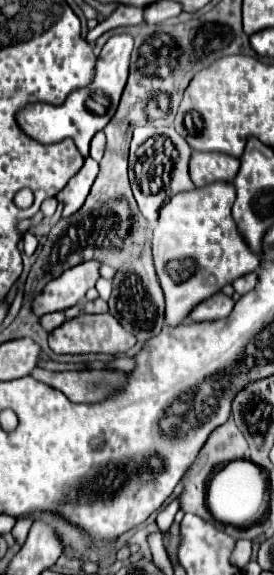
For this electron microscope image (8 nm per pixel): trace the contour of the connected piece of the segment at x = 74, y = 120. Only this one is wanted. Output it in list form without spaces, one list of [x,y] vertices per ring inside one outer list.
[[[117,34],[111,36],[107,40],[107,44],[103,46],[99,60],[97,60],[97,68],[95,68],[95,80],[81,88],[75,90],[73,94],[69,94],[69,98],[61,104],[61,106],[49,106],[49,104],[29,104],[25,106],[19,114],[19,126],[35,140],[51,144],[51,142],[59,142],[63,138],[73,138],[75,146],[79,148],[81,154],[89,156],[89,142],[91,138],[103,130],[107,126],[107,122],[113,118],[119,98],[123,94],[123,88],[127,84],[127,70],[129,70],[129,56],[133,50],[133,38],[129,34]]]

